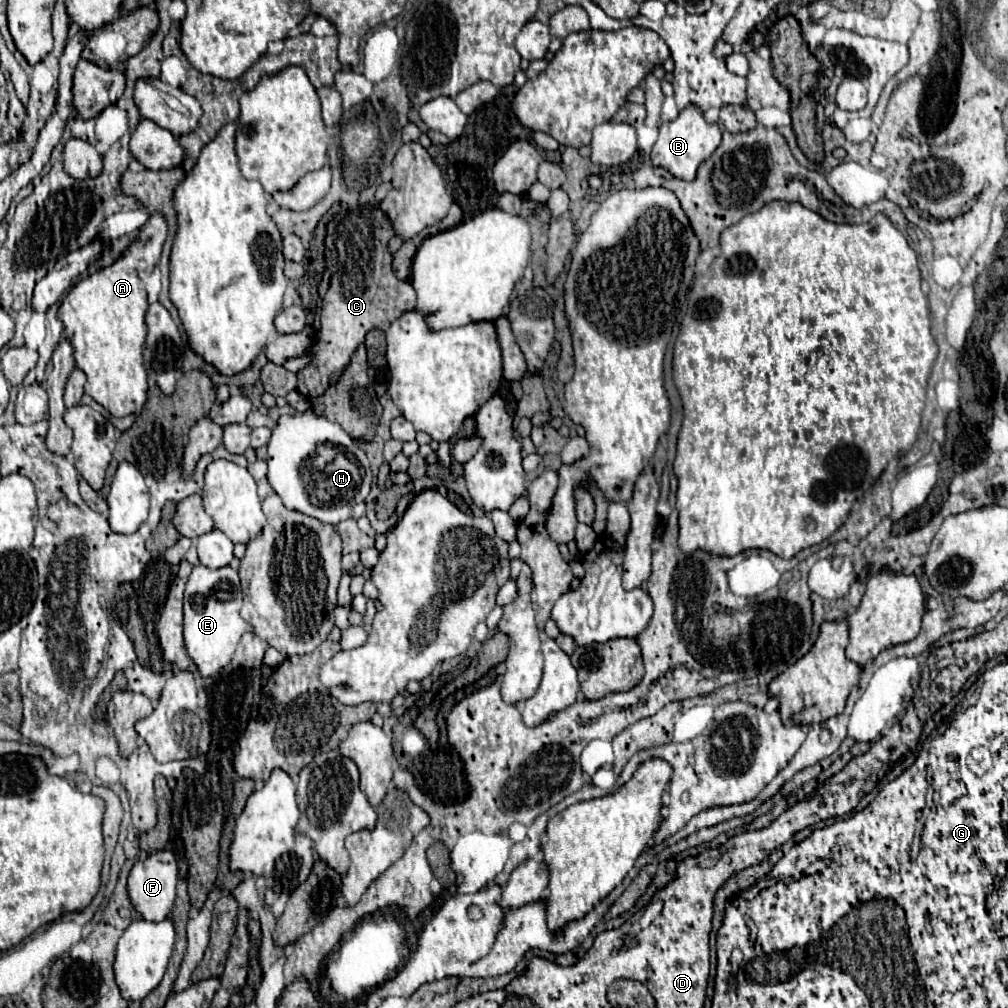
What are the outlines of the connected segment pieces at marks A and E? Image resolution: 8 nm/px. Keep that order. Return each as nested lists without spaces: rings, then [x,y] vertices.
[[[154,213],[122,259],[74,285],[58,309],[64,335],[74,347],[74,361],[88,377],[84,391],[112,417],[138,415],[146,403],[148,375],[142,365],[142,349],[148,333],[148,325],[144,323],[148,313],[146,279],[160,259],[166,237],[168,223],[164,215]]]
[[[204,565],[192,569],[184,591],[184,643],[202,679],[216,675],[234,659],[236,645],[246,629],[246,621],[240,617],[240,607],[242,591],[238,571],[232,567],[208,569]]]

